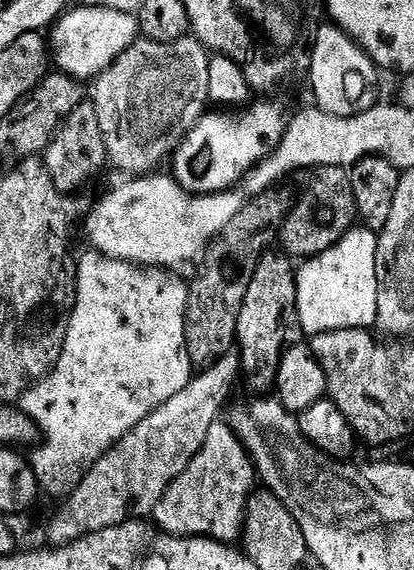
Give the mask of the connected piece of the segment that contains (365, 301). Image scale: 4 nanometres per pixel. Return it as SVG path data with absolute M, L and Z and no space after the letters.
M366 227L351 229L343 241L336 240L330 249L310 258L307 265L295 274L296 301L294 312L299 312L299 325L307 335L328 333L338 329L371 329L378 319L378 275L375 270L379 238L376 230Z

